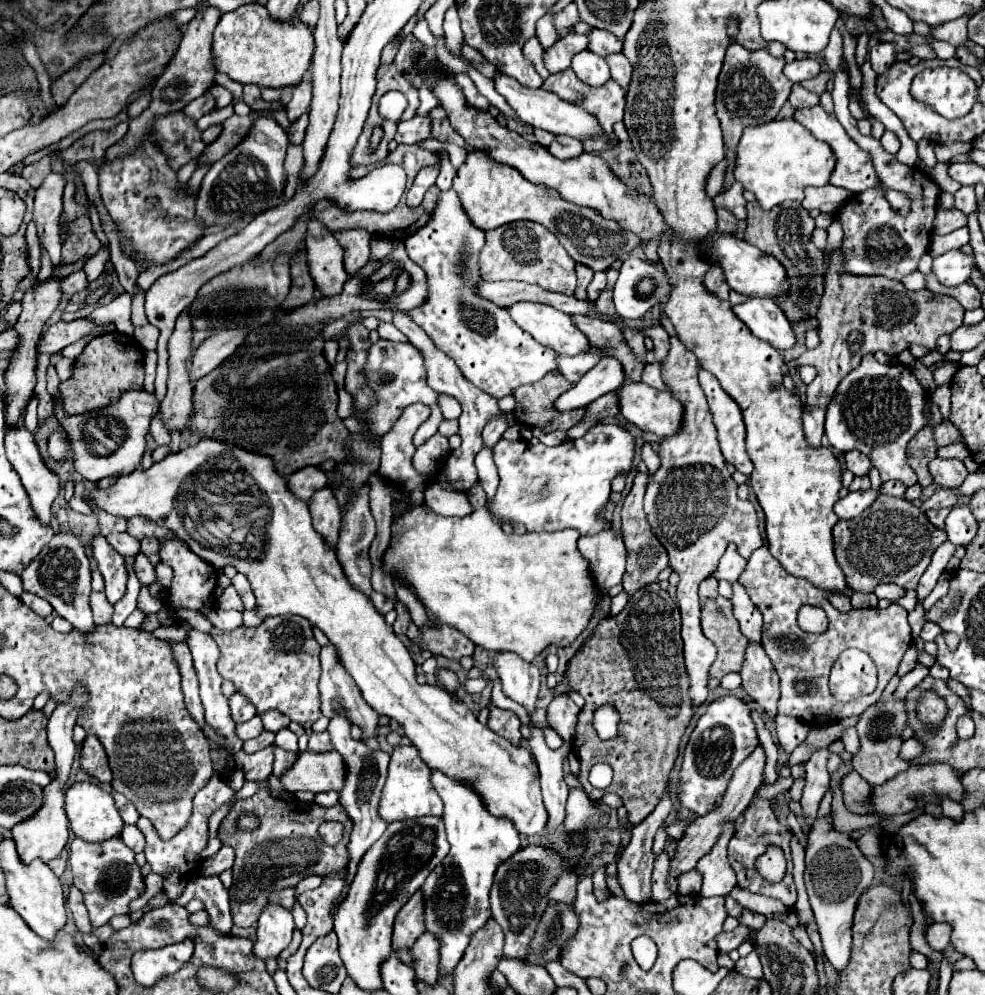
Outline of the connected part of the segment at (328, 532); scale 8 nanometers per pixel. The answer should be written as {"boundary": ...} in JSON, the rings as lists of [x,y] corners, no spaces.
{"boundary":[[[328,487],[316,491],[314,497],[308,501],[308,507],[310,507],[310,513],[312,513],[314,529],[324,537],[326,545],[336,547],[336,537],[340,533],[342,513],[338,509],[334,493]]]}

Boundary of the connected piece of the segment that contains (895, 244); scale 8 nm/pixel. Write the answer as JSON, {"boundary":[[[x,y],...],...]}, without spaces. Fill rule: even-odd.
{"boundary":[[[838,27],[832,29],[829,43],[820,55],[824,57],[826,65],[834,71],[834,89],[832,89],[834,115],[842,123],[846,133],[856,141],[856,145],[864,149],[866,153],[870,153],[876,175],[878,175],[878,183],[880,183],[872,189],[866,189],[864,193],[852,195],[834,215],[836,219],[842,221],[842,227],[844,227],[844,245],[842,245],[844,257],[846,257],[844,271],[860,273],[860,275],[882,275],[888,279],[902,281],[906,275],[918,269],[920,257],[928,253],[932,229],[934,229],[934,215],[936,215],[934,203],[938,205],[940,187],[936,185],[936,181],[930,175],[922,173],[918,167],[908,167],[896,161],[894,155],[884,151],[880,139],[872,135],[862,135],[858,131],[856,119],[848,111],[850,83],[848,83],[848,75],[842,71],[842,33]],[[892,187],[902,187],[912,199],[912,209],[906,217],[896,215],[884,197],[884,193],[890,191]]]}

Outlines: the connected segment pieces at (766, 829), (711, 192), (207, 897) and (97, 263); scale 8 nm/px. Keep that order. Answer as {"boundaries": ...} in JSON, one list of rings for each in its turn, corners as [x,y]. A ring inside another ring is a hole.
{"boundaries":[[[[758,799],[748,811],[746,811],[746,821],[744,825],[734,833],[734,837],[728,843],[728,861],[732,865],[732,869],[738,875],[738,887],[748,889],[752,893],[760,893],[760,895],[768,895],[774,899],[780,899],[786,907],[794,907],[796,903],[796,887],[794,887],[794,879],[792,879],[792,855],[790,855],[790,841],[792,841],[792,831],[788,827],[784,827],[782,823],[778,823],[776,815],[770,809],[770,803],[764,799]],[[768,845],[780,845],[786,853],[786,861],[788,861],[788,871],[784,881],[780,883],[768,883],[764,881],[758,873],[756,873],[756,859],[766,851]]],[[[726,161],[720,163],[720,169],[714,169],[708,177],[708,183],[706,183],[706,191],[708,191],[708,197],[714,197],[718,195],[718,191],[722,191],[722,179],[724,179],[724,169],[726,169]]],[[[210,875],[206,879],[190,879],[180,897],[176,897],[174,905],[186,905],[190,899],[200,899],[210,913],[212,927],[220,933],[230,933],[232,927],[232,915],[230,915],[230,897],[224,889],[222,881],[216,875]]],[[[102,245],[102,247],[100,247],[100,253],[98,253],[94,259],[90,257],[88,263],[84,265],[84,271],[86,271],[86,275],[88,275],[88,281],[94,281],[94,279],[100,277],[100,273],[104,271],[108,259],[110,259],[110,249],[108,249],[108,245]]]]}

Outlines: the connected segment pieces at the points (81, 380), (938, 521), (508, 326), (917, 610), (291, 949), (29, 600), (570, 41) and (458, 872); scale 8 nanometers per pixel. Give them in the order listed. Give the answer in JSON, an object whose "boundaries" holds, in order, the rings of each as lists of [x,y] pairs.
{"boundaries":[[[[118,331],[92,339],[82,355],[74,363],[74,373],[68,381],[60,383],[60,395],[68,415],[90,413],[102,407],[108,407],[120,399],[120,393],[142,389],[144,381],[144,353],[142,347],[134,343],[132,337],[126,337]]],[[[946,507],[946,509],[938,509],[938,511],[930,509],[930,511],[926,513],[926,517],[930,519],[930,523],[932,523],[934,527],[944,529],[944,519],[946,519],[946,515],[948,515],[948,513],[950,513],[950,507]]],[[[452,189],[440,193],[430,221],[406,237],[404,243],[408,257],[426,271],[430,285],[426,303],[420,309],[412,309],[408,315],[430,335],[438,349],[456,361],[462,375],[484,393],[504,397],[520,385],[540,381],[550,371],[560,371],[566,381],[576,385],[584,373],[608,357],[604,349],[598,347],[590,347],[578,355],[556,353],[522,331],[502,307],[478,297],[474,281],[480,281],[478,251],[484,245],[484,231],[470,223]]],[[[918,603],[918,605],[908,613],[908,623],[910,623],[910,627],[912,627],[912,637],[914,637],[914,639],[920,635],[924,621],[926,621],[926,619],[924,619],[924,609],[922,609],[922,605]]],[[[295,929],[293,932],[292,941],[290,942],[290,945],[282,953],[279,955],[280,958],[287,960],[290,956],[292,956],[300,946],[302,941],[302,933],[300,930]]],[[[22,593],[22,595],[20,595],[20,599],[24,601],[24,605],[28,605],[28,607],[30,607],[34,613],[38,613],[40,617],[48,617],[48,615],[52,613],[52,605],[50,605],[46,599],[38,597],[38,595]]],[[[570,31],[566,37],[558,39],[552,47],[544,49],[544,65],[550,73],[558,73],[570,67],[570,59],[574,53],[584,51],[588,47],[586,35]]],[[[440,769],[432,771],[430,781],[444,801],[442,819],[450,841],[450,853],[428,875],[422,893],[426,899],[426,929],[440,939],[440,977],[444,977],[454,971],[470,935],[488,921],[488,893],[496,867],[520,849],[520,837],[512,821],[488,813],[482,797],[466,781],[448,777],[446,773],[440,773]]]]}

